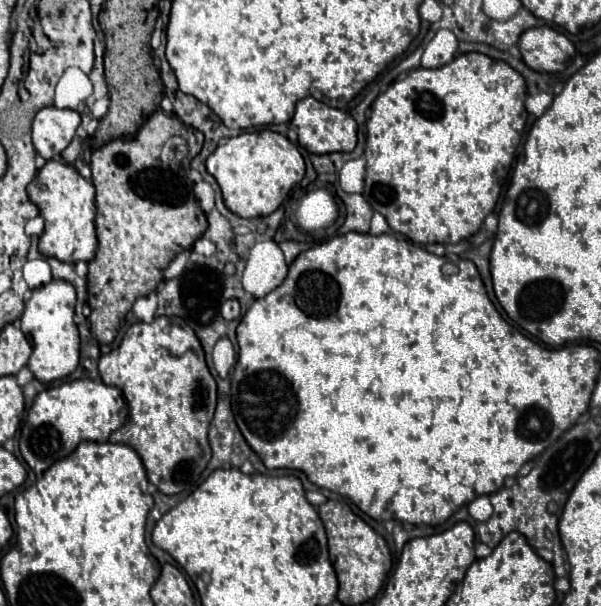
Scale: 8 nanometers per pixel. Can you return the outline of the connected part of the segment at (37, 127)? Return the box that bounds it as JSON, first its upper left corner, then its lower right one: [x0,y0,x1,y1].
[32,106,80,160]

